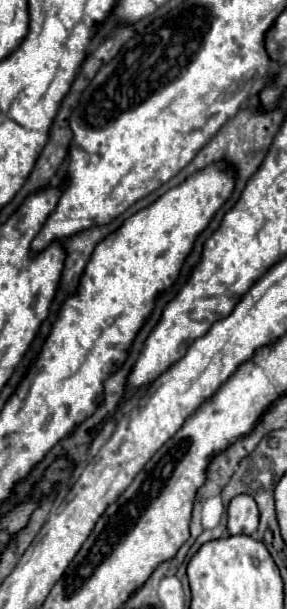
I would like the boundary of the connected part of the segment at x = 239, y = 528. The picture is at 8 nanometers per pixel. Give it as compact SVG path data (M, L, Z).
M247 494L235 496L229 502L227 516L229 516L227 530L229 530L231 536L235 536L235 534L247 534L247 536L251 536L257 530L257 526L259 526L259 510L257 510L257 504Z

